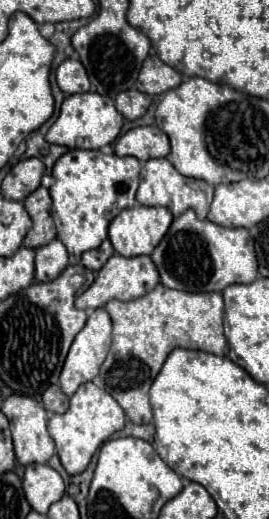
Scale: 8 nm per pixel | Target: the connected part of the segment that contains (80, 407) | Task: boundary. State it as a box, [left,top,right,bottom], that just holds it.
[47,382,125,474]

